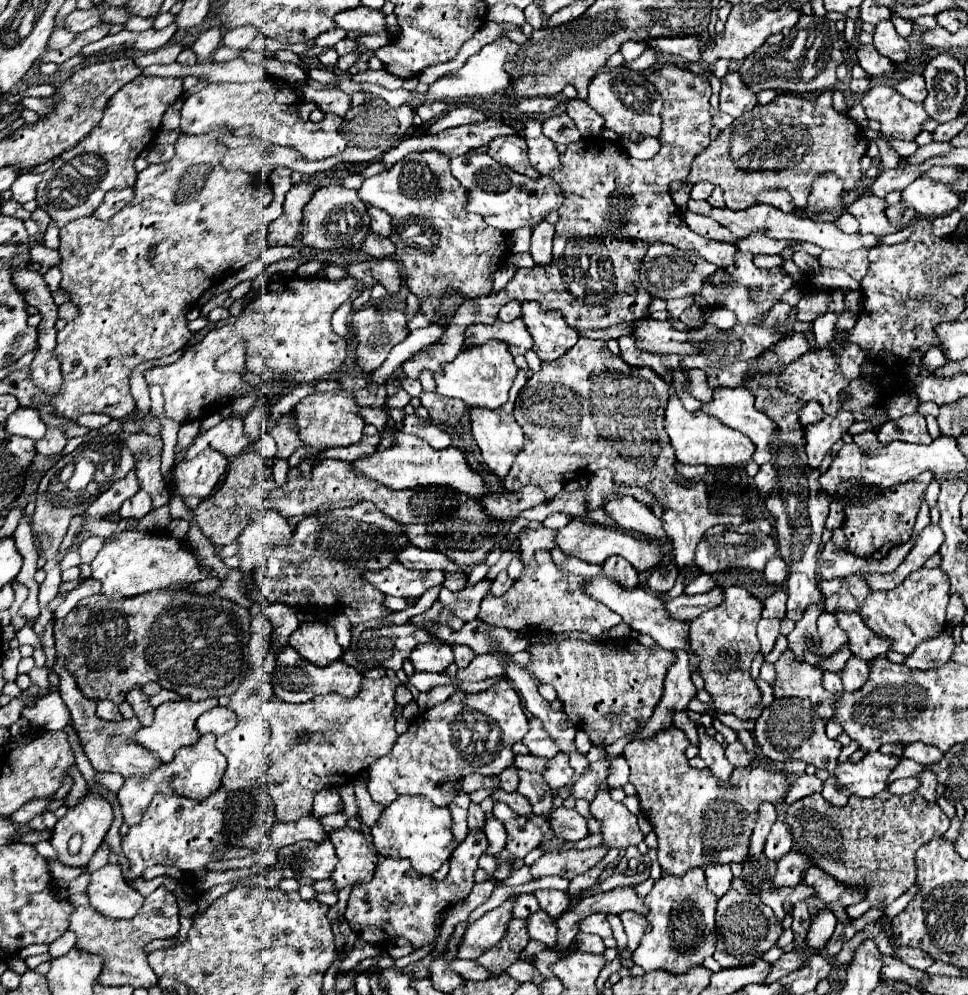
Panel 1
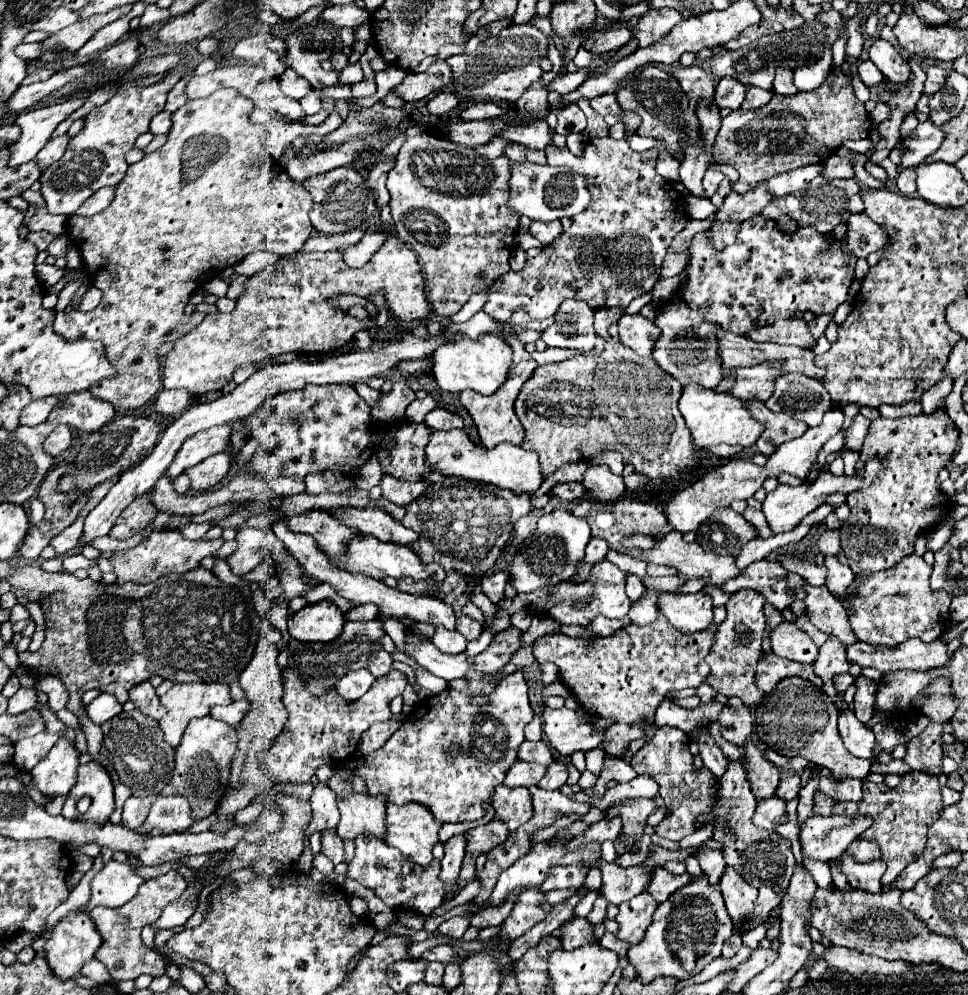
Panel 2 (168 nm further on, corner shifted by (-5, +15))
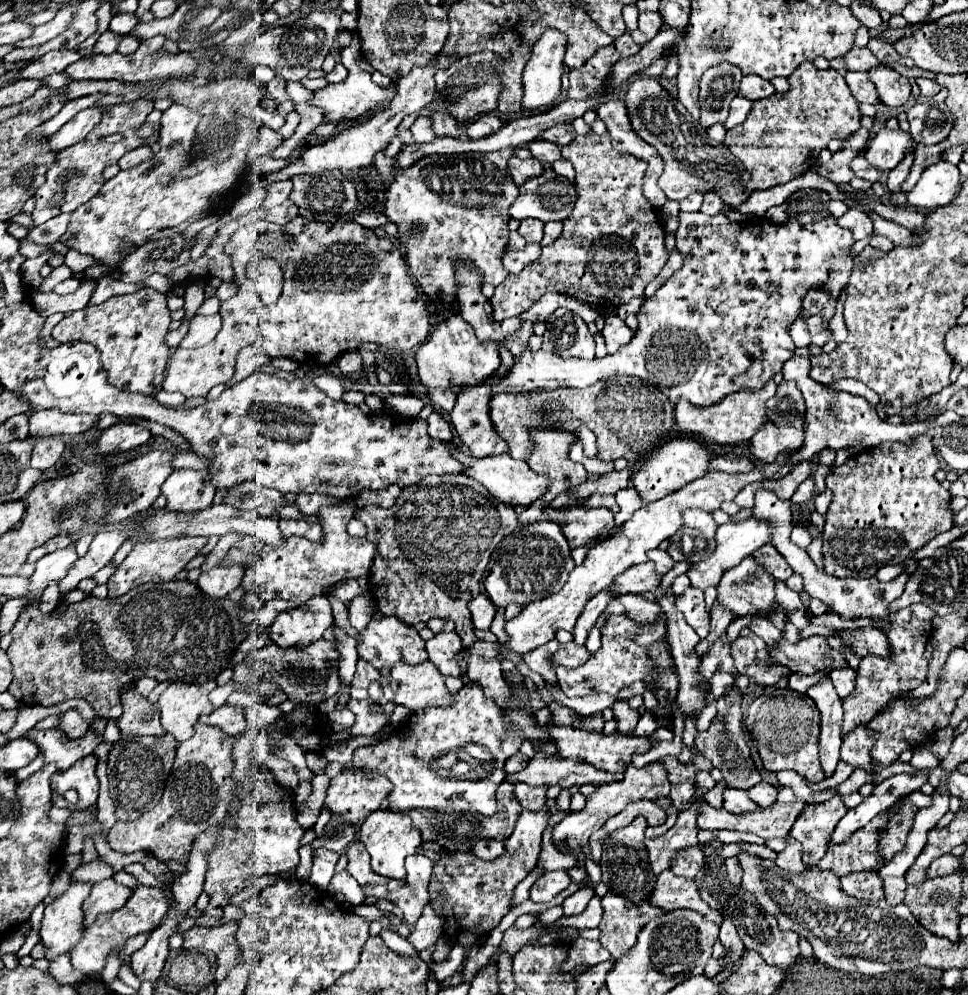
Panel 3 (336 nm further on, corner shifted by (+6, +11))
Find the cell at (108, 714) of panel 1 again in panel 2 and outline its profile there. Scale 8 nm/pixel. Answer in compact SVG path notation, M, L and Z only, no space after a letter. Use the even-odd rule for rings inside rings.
M100 693L88 707L86 707L88 717L96 723L102 725L108 719L116 717L118 713L122 713L122 705L116 701L116 697L112 697L110 693Z

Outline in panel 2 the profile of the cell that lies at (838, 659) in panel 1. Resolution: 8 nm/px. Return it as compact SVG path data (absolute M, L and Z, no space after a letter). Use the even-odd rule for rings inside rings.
M790 621L780 623L772 631L770 639L772 639L772 651L780 657L802 661L802 663L812 663L816 659L818 647L814 645L814 641Z

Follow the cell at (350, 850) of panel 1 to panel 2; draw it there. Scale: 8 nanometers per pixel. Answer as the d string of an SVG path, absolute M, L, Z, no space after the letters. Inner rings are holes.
M354 793L348 799L338 799L338 809L338 835L344 841L354 841L358 835L372 835L376 839L384 839L384 797Z

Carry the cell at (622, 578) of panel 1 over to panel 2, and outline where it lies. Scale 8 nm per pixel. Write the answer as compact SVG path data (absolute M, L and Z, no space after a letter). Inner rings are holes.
M626 573L626 593L628 593L630 601L640 599L644 591L646 591L646 587L644 587L644 583L640 581L640 577L634 575L634 573Z

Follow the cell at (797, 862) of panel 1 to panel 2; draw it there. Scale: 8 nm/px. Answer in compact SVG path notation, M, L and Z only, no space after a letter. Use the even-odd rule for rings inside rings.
M810 817L798 831L802 855L818 861L830 861L840 857L846 847L860 837L872 819L846 819L846 817Z

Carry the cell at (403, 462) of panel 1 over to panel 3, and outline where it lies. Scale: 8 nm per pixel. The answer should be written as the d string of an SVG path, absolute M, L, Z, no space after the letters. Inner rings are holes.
M455 451L453 453L461 463L465 463L465 475L479 481L483 487L487 487L487 491L497 497L503 503L511 503L511 505L531 505L537 499L541 499L549 485L551 479L547 475L537 475L535 471L529 469L529 465L525 461L517 461L513 459L509 453L505 455L497 455L497 457L485 457L485 459L475 459L471 455L465 455L463 451Z

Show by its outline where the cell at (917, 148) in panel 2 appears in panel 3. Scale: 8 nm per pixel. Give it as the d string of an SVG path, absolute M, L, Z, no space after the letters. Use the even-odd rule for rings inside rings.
M881 129L867 147L867 161L879 169L879 171L889 171L895 165L901 163L901 159L905 157L905 149L907 147L915 147L917 143L911 139L911 135L907 131L901 129Z

